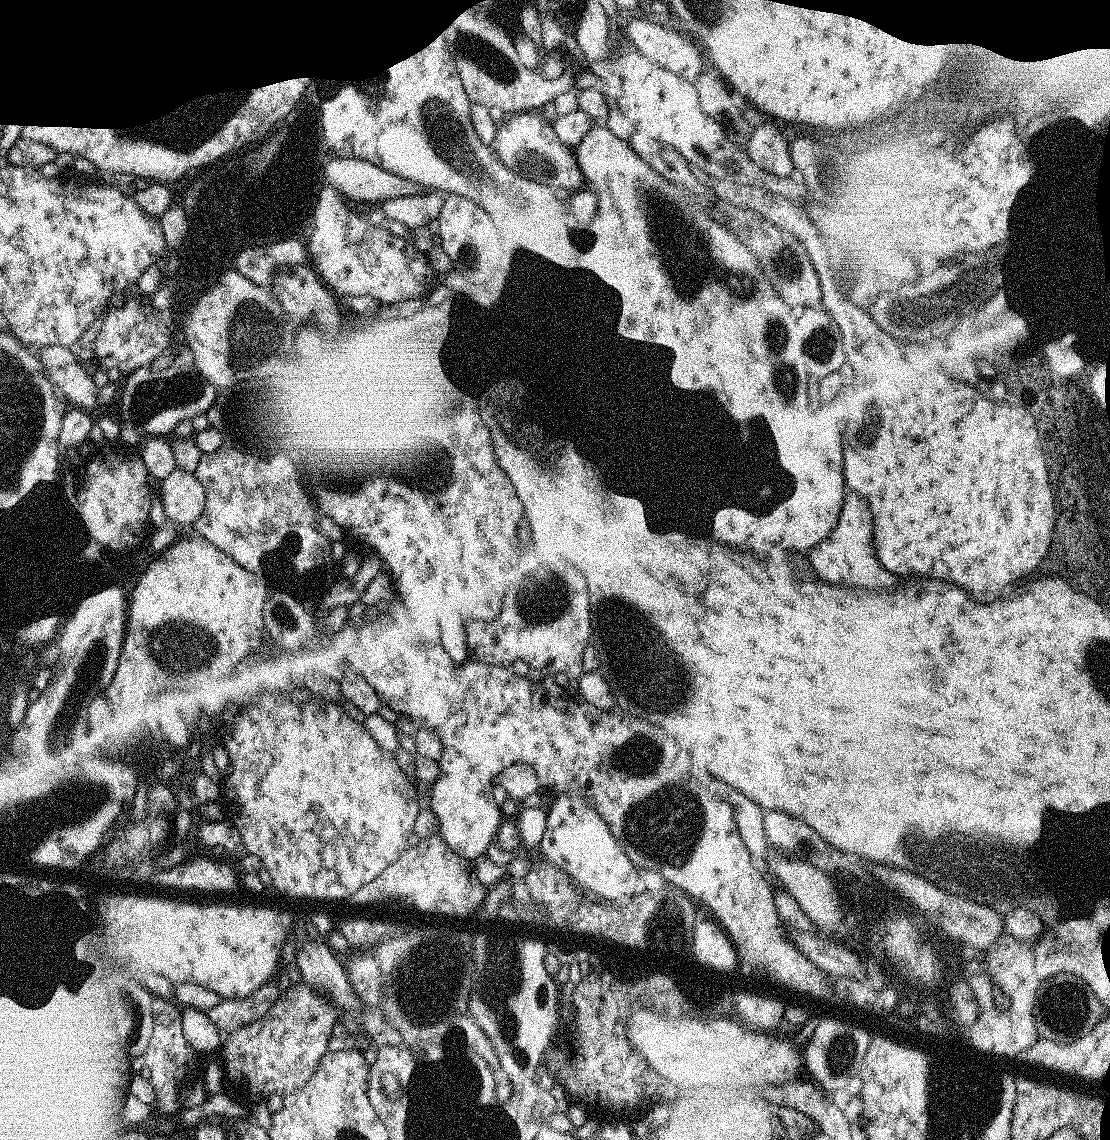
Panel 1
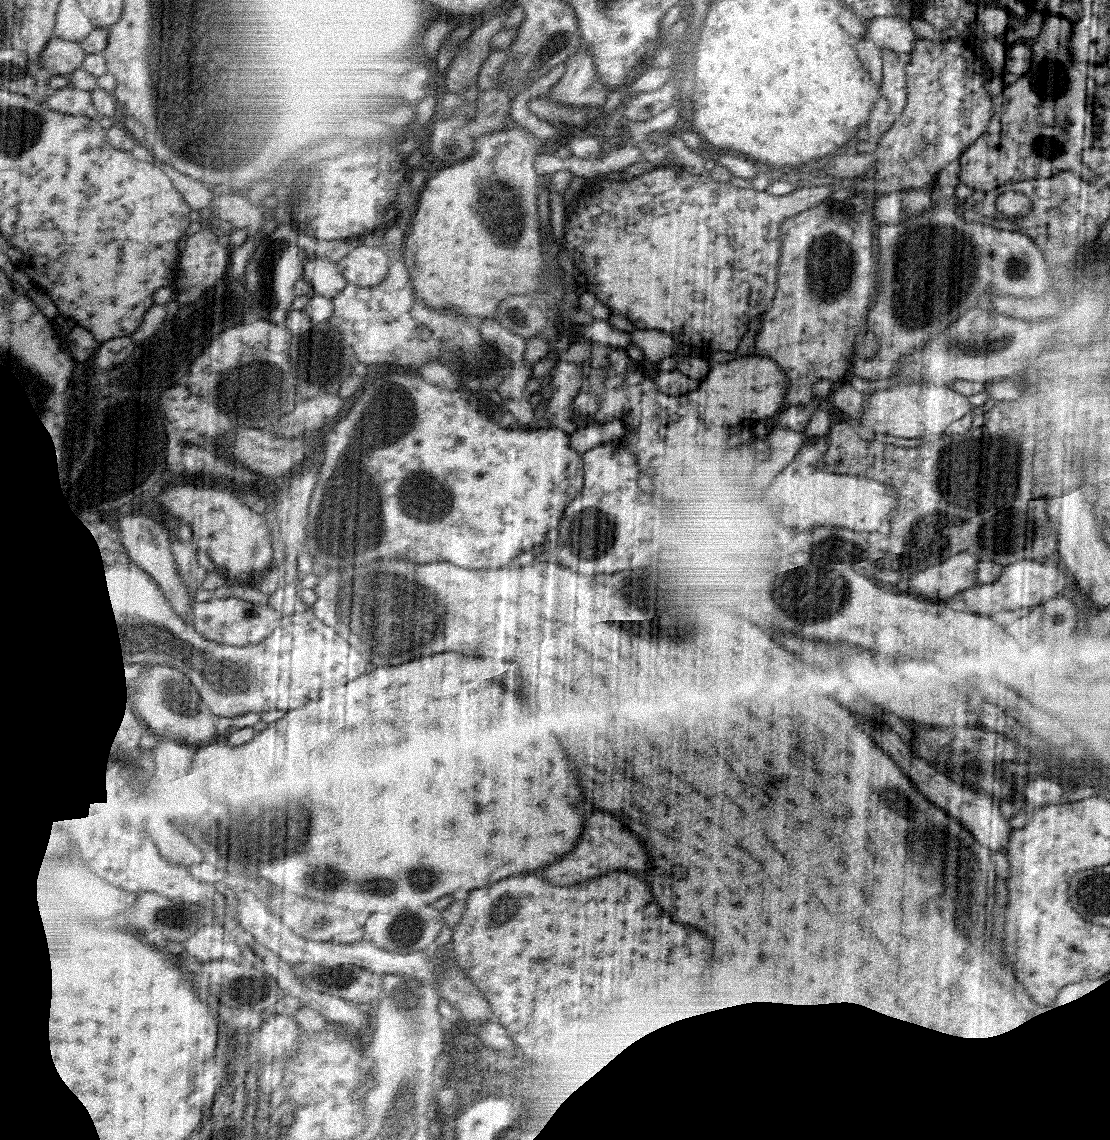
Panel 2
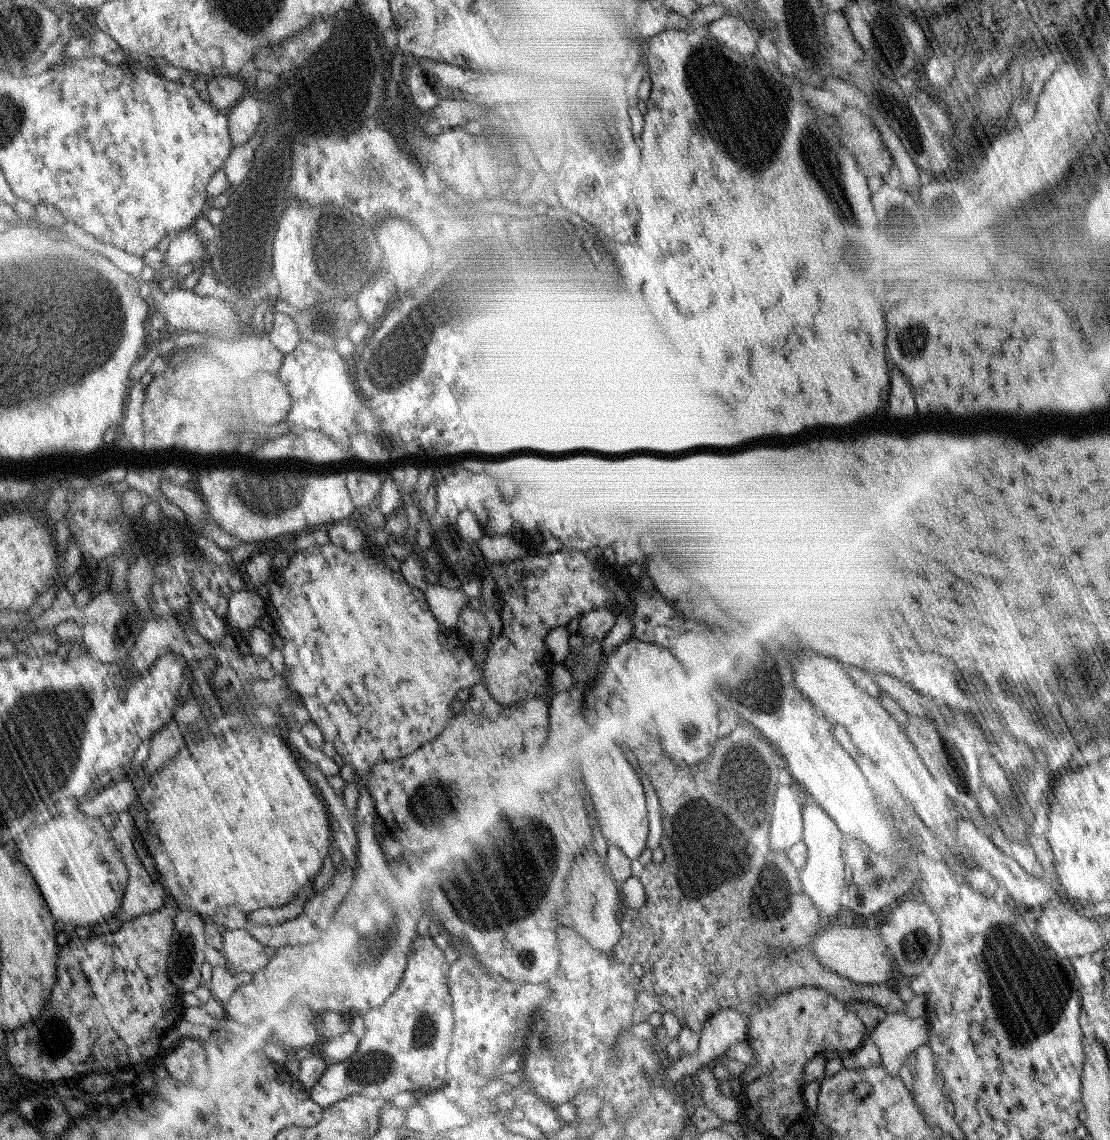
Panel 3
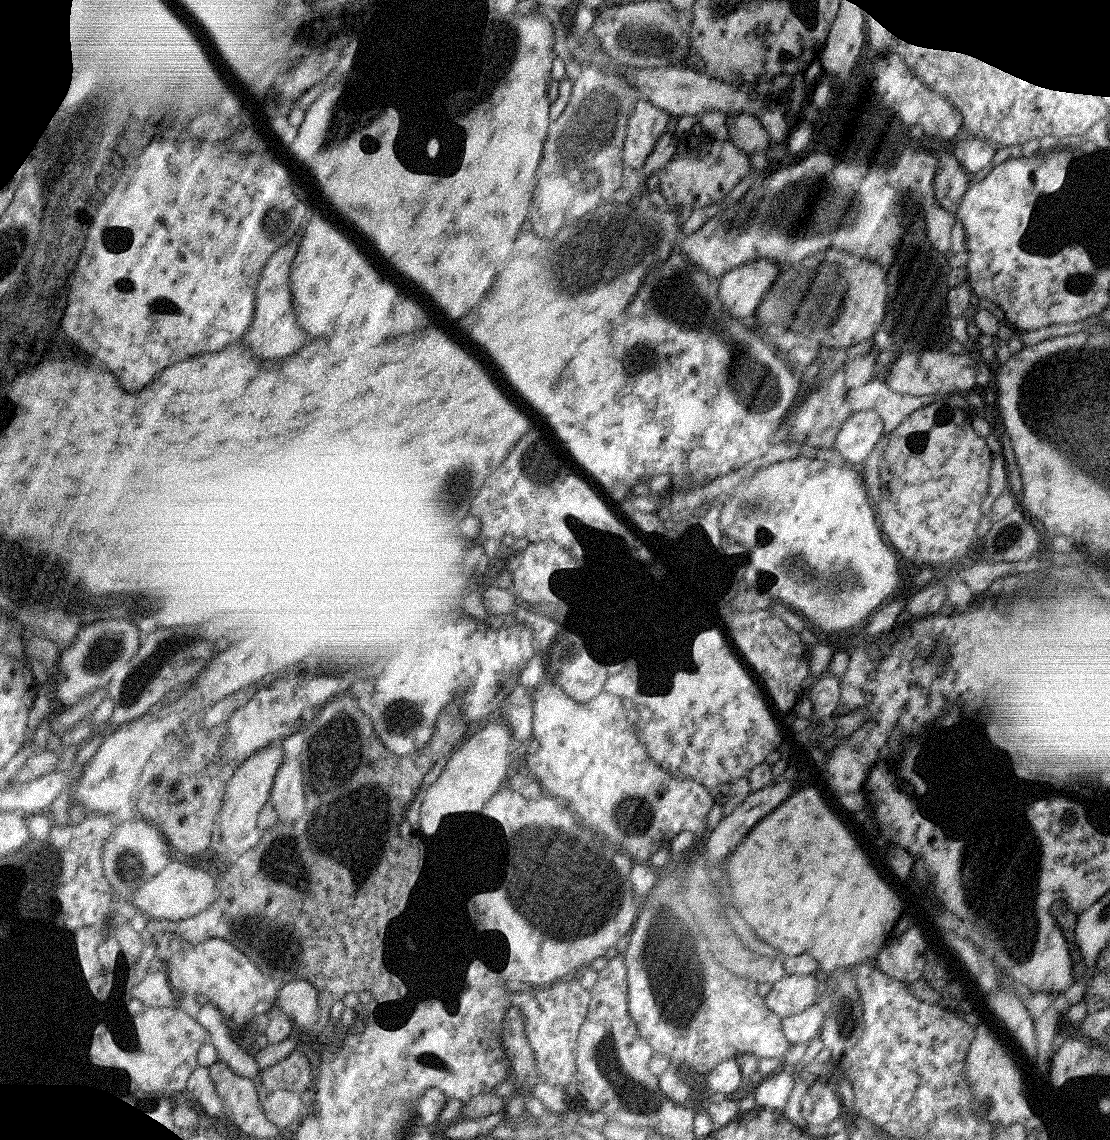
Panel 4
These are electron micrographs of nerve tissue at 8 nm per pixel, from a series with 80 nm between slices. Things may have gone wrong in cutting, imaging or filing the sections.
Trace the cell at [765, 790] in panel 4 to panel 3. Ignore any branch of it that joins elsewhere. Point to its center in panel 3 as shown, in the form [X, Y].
[345, 834]

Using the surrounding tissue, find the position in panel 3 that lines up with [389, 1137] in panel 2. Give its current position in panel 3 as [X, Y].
[1082, 130]

